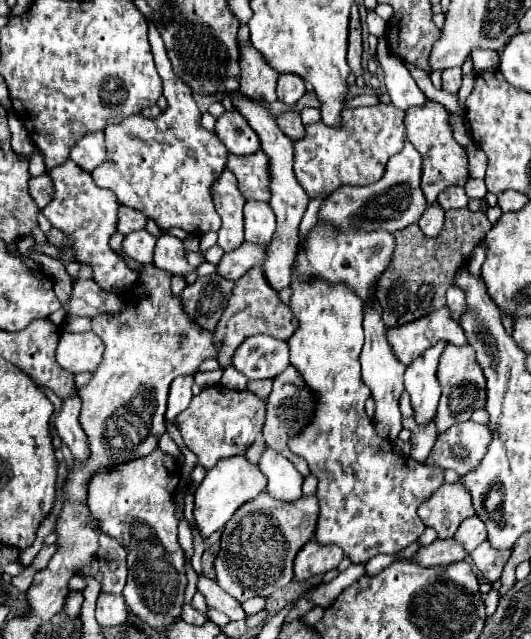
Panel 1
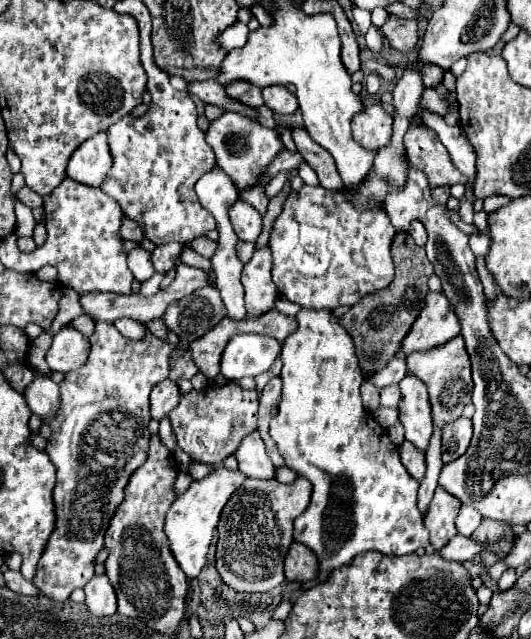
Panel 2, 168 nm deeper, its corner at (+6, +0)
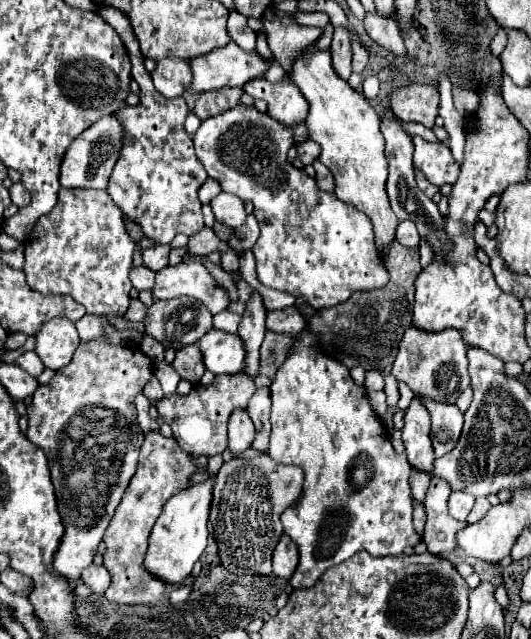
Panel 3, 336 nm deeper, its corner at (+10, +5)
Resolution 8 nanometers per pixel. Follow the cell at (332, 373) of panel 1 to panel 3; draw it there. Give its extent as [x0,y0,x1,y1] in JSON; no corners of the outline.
[267,329,421,589]

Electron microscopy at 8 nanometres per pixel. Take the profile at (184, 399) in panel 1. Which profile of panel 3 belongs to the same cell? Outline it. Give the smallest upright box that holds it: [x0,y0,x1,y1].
[143,377,163,401]

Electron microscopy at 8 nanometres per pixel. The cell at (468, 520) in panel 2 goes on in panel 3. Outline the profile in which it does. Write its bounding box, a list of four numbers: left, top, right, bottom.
[449,491,475,521]

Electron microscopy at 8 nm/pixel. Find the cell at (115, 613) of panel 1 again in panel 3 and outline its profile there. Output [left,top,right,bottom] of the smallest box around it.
[81,565,111,595]

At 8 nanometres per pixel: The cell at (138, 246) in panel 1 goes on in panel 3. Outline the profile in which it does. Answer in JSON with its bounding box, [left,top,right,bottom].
[131,267,155,291]

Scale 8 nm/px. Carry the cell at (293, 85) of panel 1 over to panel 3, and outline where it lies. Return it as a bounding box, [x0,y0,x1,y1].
[241,75,309,125]

